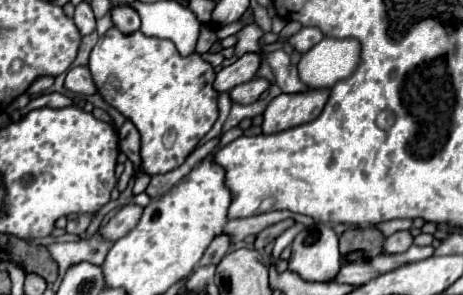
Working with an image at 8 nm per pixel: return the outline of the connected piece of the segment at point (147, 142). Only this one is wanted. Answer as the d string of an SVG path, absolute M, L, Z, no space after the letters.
M110 28L104 36L100 36L98 44L94 46L88 68L98 86L98 92L102 92L102 98L108 104L112 104L118 112L122 112L124 118L132 120L134 126L138 128L142 136L142 150L140 150L142 170L146 170L146 174L150 176L166 174L178 168L218 118L218 108L216 108L218 92L212 88L216 76L214 68L208 62L204 62L202 56L196 52L182 58L178 50L174 50L172 42L146 38L142 32L130 34L130 38L126 38L118 28Z

